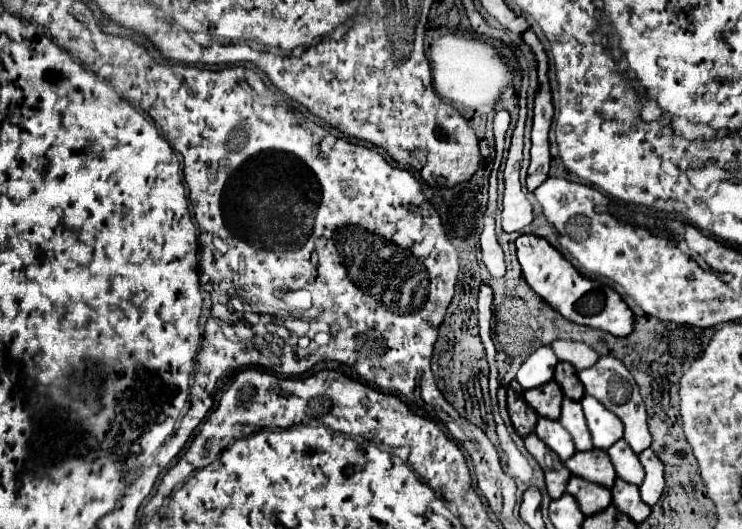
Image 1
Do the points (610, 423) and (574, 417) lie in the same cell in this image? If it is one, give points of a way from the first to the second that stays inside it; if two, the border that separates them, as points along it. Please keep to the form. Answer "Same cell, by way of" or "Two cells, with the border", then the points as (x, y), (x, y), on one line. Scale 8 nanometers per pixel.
Two cells, with the border (580, 401), (587, 422), (587, 427), (590, 429), (590, 434), (592, 435), (593, 447)

